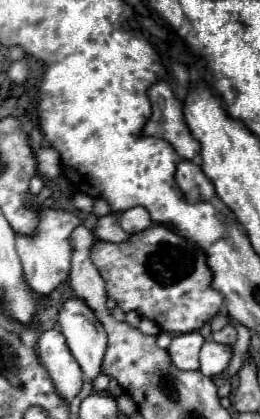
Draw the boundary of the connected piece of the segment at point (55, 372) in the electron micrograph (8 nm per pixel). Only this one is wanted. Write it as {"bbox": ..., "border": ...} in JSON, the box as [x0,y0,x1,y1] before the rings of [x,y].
{"bbox":[38,329,84,403],"border":[[[56,329],[44,331],[38,339],[38,357],[50,373],[58,397],[64,403],[70,403],[82,391],[84,373],[72,357],[64,335]]]}

